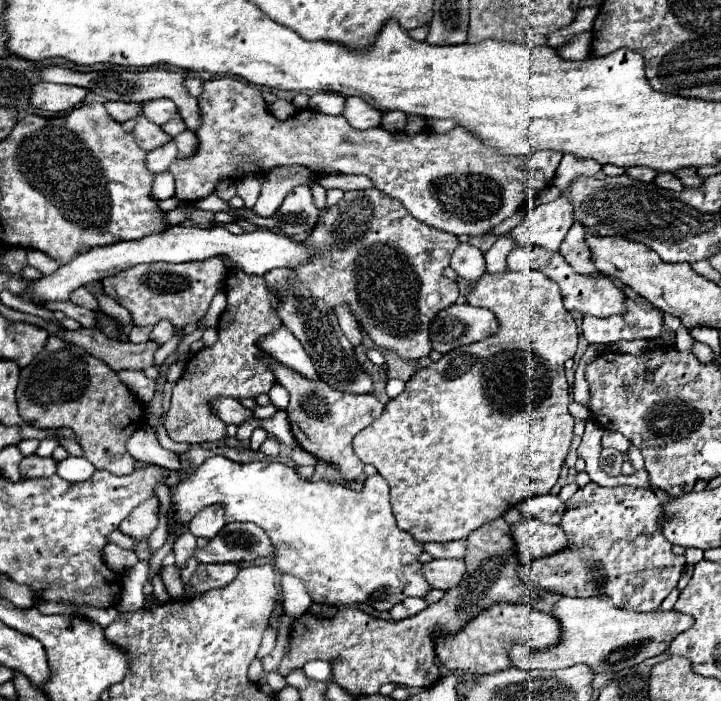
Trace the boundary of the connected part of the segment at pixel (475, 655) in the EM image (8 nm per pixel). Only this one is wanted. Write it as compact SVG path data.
M492 604L480 610L462 630L448 634L440 632L436 636L436 656L438 660L454 672L464 674L490 674L504 668L508 664L508 648L516 642L530 644L534 648L550 648L560 640L560 624L550 614L542 614L526 604Z

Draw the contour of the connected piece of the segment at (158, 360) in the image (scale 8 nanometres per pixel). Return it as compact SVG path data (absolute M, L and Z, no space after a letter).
M175 328L175 334L169 342L163 344L154 355L154 366L159 367L165 359L171 354L172 351L178 346L183 333L182 328Z

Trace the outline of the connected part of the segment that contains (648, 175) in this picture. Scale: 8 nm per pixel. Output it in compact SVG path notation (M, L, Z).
M634 166L634 168L628 168L628 172L626 172L626 174L630 174L630 176L632 176L632 178L636 178L636 180L654 182L654 178L656 178L660 172L652 170L652 168L648 168L648 166Z

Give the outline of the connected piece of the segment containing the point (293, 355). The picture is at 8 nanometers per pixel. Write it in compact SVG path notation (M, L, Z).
M282 324L272 334L266 334L258 340L258 348L266 354L272 354L272 358L280 360L288 368L296 368L296 372L308 376L310 380L318 380L318 374L314 370L312 358L300 344L300 340Z

